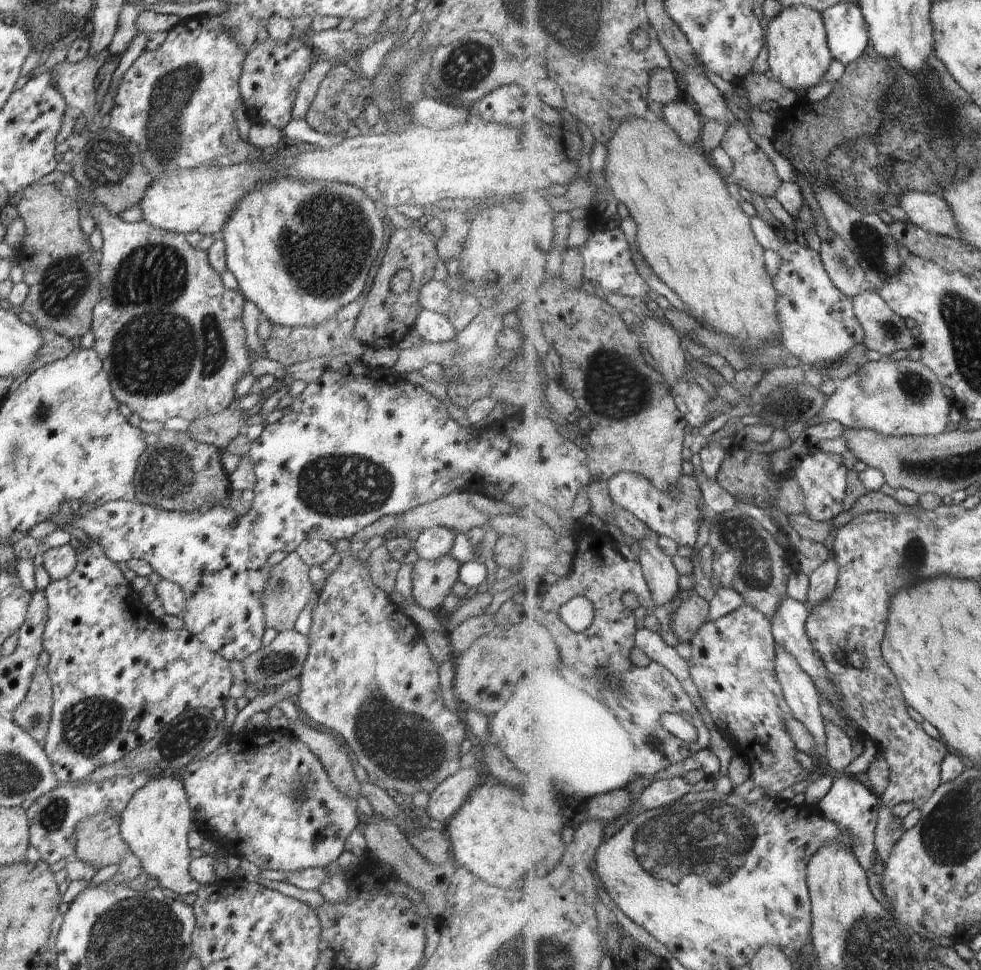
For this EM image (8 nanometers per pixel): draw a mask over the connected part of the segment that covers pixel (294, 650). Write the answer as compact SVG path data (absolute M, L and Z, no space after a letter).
M294 629L276 635L270 645L261 647L258 652L242 660L246 682L254 688L273 690L291 678L300 676L306 656L308 656L308 637Z

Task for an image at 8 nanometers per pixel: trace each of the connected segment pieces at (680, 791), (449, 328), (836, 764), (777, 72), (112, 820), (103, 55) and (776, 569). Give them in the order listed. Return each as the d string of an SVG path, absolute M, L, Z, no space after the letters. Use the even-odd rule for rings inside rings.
M685 777L657 779L642 791L641 803L646 811L672 806L682 800L682 796L690 794L694 785Z
M423 308L416 317L413 333L426 342L448 342L455 340L458 332L447 316Z
M830 720L825 721L828 733L828 771L838 775L854 762L856 755L852 747L853 740L849 732L842 726L838 726L836 722L830 722Z
M808 6L786 7L780 16L776 16L766 30L766 44L770 49L770 64L775 78L788 88L794 90L810 90L824 81L824 76L828 74L830 66L834 62L835 55L832 54L831 44L827 24L823 13Z
M107 811L79 822L75 858L100 869L118 864L130 852L119 830L120 821L120 815Z
M106 49L94 58L85 57L77 63L64 60L52 68L52 84L70 110L82 112L89 118L98 112L94 80L110 56L109 49Z
M736 508L730 512L716 515L712 526L710 526L709 544L715 550L713 572L716 573L716 576L720 576L721 585L726 588L734 588L736 592L740 592L744 596L746 605L758 608L769 619L774 618L778 614L784 598L790 598L788 581L795 573L790 560L788 560L788 550L778 543L774 534L768 532L761 521Z

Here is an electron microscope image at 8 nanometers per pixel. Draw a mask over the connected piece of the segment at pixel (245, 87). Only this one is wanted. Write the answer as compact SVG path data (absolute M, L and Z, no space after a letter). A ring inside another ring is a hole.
M290 37L288 42L268 38L265 42L254 42L245 54L238 88L243 105L249 116L259 122L268 123L282 132L292 119L292 109L298 87L304 73L311 67L314 52L307 41Z

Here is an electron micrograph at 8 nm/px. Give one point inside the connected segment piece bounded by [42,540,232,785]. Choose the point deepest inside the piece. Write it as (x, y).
(118, 675)

